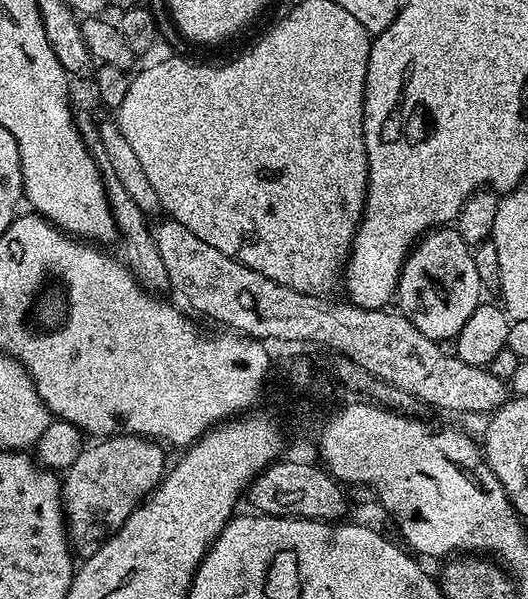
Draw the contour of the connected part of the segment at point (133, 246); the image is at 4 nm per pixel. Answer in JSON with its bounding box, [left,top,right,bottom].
[75,111,171,293]

